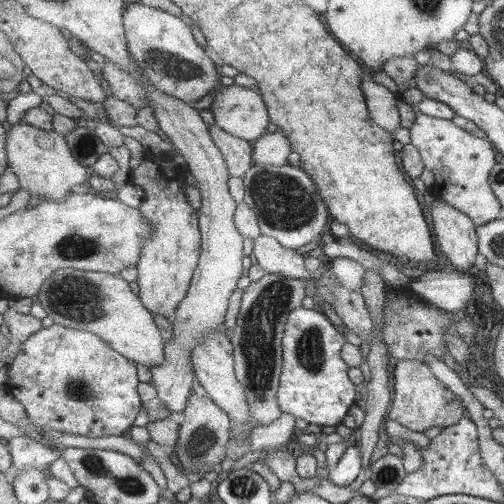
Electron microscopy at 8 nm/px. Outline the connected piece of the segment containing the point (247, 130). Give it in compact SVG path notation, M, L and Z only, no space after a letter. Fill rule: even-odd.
M225 82L208 110L222 130L245 140L258 140L269 126L268 104L257 90Z

